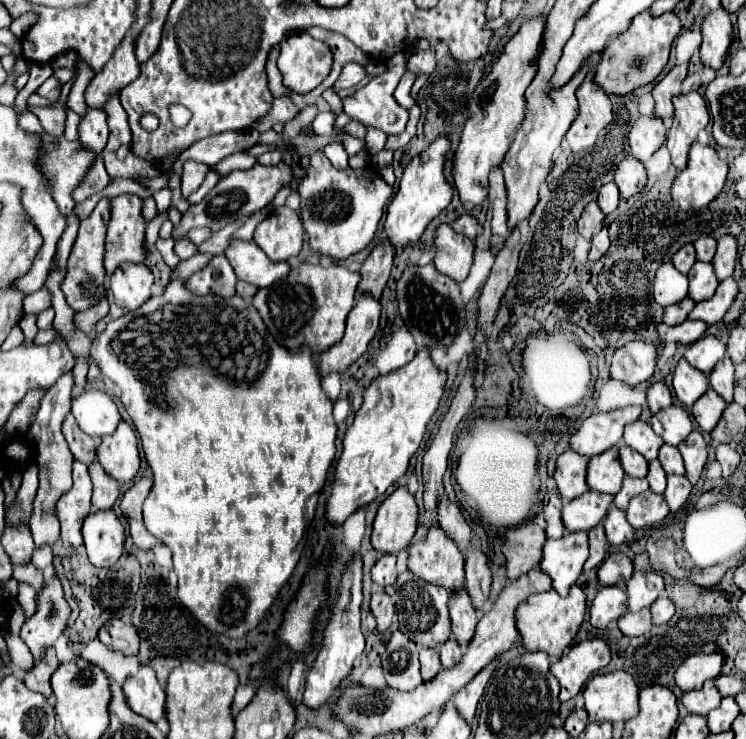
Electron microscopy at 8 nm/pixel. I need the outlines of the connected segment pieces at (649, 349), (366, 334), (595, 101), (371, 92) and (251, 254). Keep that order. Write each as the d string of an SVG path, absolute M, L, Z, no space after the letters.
M631 341L613 353L609 373L611 379L635 387L653 377L655 365L657 365L655 345L645 341Z
M363 293L357 297L355 307L347 315L347 329L343 339L319 357L321 375L327 375L331 371L343 373L351 363L355 363L363 355L367 343L373 339L379 327L379 315L381 303L373 295Z
M585 81L577 89L579 113L567 131L571 151L583 151L595 145L599 131L611 123L611 101L607 93L593 81Z
M397 53L397 55L393 55L393 57L387 61L387 69L385 69L381 75L373 77L365 87L357 89L351 97L343 99L343 111L345 111L351 119L363 123L365 127L373 125L373 127L385 131L387 135L397 135L397 133L401 133L401 131L405 129L405 125L407 125L407 117L409 117L409 115L407 115L407 111L393 99L393 91L395 91L399 79L401 79L401 75L405 73L407 59L409 59L407 53Z
M233 239L225 251L225 257L229 259L237 279L255 287L267 287L279 279L285 279L289 273L289 265L285 261L271 261L253 241Z

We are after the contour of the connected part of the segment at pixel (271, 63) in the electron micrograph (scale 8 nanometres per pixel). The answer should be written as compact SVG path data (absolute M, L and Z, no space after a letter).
M275 45L273 51L269 51L267 65L265 65L267 79L269 79L269 89L271 89L271 93L273 93L275 97L287 93L287 89L285 89L283 83L281 83L281 73L279 73L279 69L277 69L277 57L279 57L279 45Z

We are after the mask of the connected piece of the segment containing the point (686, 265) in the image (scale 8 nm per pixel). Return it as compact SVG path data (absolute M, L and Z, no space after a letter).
M689 243L689 245L683 245L683 247L673 255L671 263L675 265L677 271L681 271L681 273L687 275L689 269L693 267L693 263L695 263L695 249L693 249L693 245L691 245L691 243Z

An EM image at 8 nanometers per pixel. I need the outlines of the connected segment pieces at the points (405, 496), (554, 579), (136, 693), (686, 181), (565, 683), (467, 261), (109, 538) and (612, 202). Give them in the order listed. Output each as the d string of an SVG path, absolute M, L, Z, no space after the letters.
M395 489L381 505L373 523L371 545L379 553L399 553L409 547L417 529L417 503L405 489Z
M583 531L545 541L539 567L551 577L551 585L561 597L565 597L569 587L577 581L587 553L587 533Z
M141 667L137 677L131 677L125 681L125 697L127 697L127 703L129 707L157 723L161 717L165 717L165 691L161 689L161 685L157 683L157 677L155 677L155 671L151 667Z
M693 143L687 167L677 173L673 181L673 201L677 201L683 211L707 207L721 193L727 171L727 163L717 157L713 147Z
M589 639L573 645L567 655L551 665L551 673L561 685L559 701L573 699L587 679L599 673L611 659L611 651L605 641Z
M439 225L437 237L437 255L435 255L435 267L443 275L455 279L457 283L465 281L469 275L469 269L473 265L473 251L475 251L475 241L467 239L465 235L459 235L451 229L451 225Z
M97 511L85 517L83 539L95 567L113 567L123 555L125 527L113 511Z
M607 183L599 189L599 197L597 197L597 203L601 207L601 211L605 215L613 213L619 205L619 191L617 191L617 185L615 183Z

